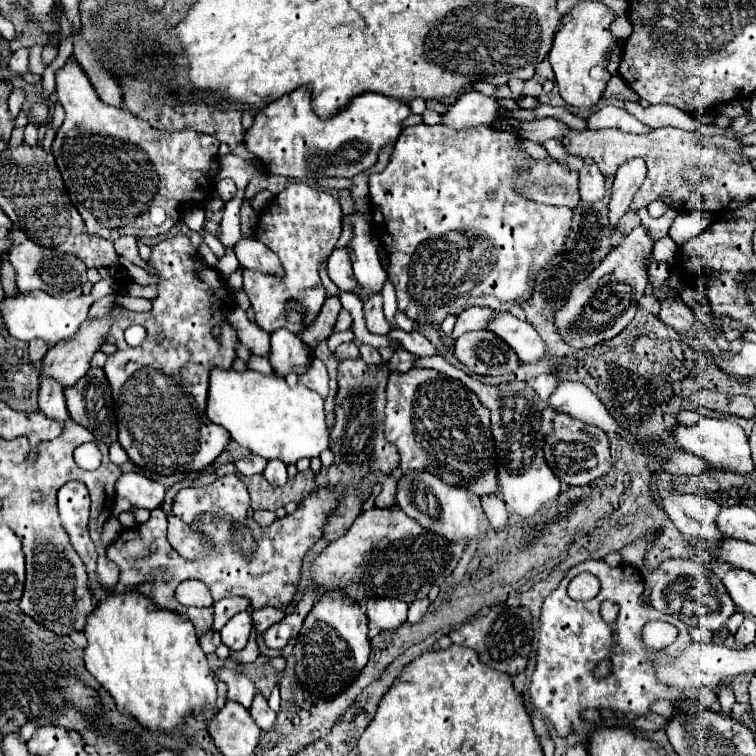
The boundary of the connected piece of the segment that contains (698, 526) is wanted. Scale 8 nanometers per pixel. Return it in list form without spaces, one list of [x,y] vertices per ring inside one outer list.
[[[657,473],[657,491],[661,505],[667,517],[675,523],[675,527],[689,539],[705,539],[711,547],[723,537],[715,517],[719,513],[719,503],[705,495],[695,493],[679,493],[673,487],[673,477],[669,473]]]

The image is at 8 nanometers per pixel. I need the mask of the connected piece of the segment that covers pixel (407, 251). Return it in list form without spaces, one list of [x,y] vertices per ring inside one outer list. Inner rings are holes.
[[[415,125],[415,127],[407,127],[403,129],[403,133],[399,135],[397,143],[395,143],[395,151],[391,155],[389,165],[385,167],[383,173],[371,175],[369,177],[369,193],[371,193],[371,203],[373,203],[373,221],[379,225],[379,229],[383,229],[381,233],[391,237],[391,245],[387,245],[389,249],[389,277],[395,285],[397,291],[397,303],[399,303],[399,311],[403,311],[409,319],[417,321],[417,323],[429,323],[429,325],[439,325],[447,315],[451,313],[461,313],[467,307],[473,305],[481,305],[483,297],[497,297],[499,301],[515,301],[521,303],[531,295],[531,285],[533,285],[533,277],[537,273],[537,269],[541,269],[547,261],[551,261],[565,243],[565,237],[571,229],[571,209],[569,207],[549,207],[549,205],[541,205],[535,201],[527,201],[525,197],[515,193],[515,177],[517,177],[517,165],[523,165],[529,157],[527,153],[517,149],[519,137],[507,133],[507,131],[497,131],[493,127],[481,125],[481,127],[469,127],[469,129],[461,129],[455,131],[447,125]]]

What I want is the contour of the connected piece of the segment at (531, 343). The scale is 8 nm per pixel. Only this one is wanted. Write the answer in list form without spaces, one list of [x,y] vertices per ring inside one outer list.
[[[495,311],[485,329],[501,337],[517,353],[521,363],[535,363],[545,355],[545,343],[535,327],[507,311]]]

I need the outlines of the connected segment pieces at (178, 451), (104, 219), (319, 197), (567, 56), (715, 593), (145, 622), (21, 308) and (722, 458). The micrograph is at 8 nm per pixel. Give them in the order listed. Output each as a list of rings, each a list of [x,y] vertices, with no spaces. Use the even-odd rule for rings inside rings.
[[[185,235],[153,245],[145,265],[159,271],[159,297],[153,299],[153,309],[149,313],[133,313],[125,307],[113,309],[115,321],[107,337],[109,343],[117,345],[117,353],[107,357],[103,369],[117,403],[119,443],[143,471],[159,475],[201,471],[229,443],[229,433],[221,425],[207,423],[203,409],[207,405],[209,371],[213,367],[229,369],[235,359],[237,335],[227,323],[227,315],[233,309],[233,295],[221,275],[197,257]],[[129,325],[143,325],[147,331],[139,347],[125,343],[123,333]],[[215,325],[223,325],[219,337],[211,335]],[[159,331],[165,333],[161,343],[155,341]]]
[[[73,57],[67,59],[67,63],[55,73],[55,81],[57,97],[65,109],[65,121],[53,141],[53,155],[63,175],[69,197],[91,235],[99,235],[109,241],[115,241],[121,235],[157,237],[167,233],[179,221],[179,203],[205,201],[205,197],[213,189],[213,185],[209,185],[209,165],[219,149],[219,141],[215,137],[197,133],[193,129],[171,133],[159,131],[147,121],[133,117],[125,109],[105,105],[89,83],[87,73]]]
[[[289,181],[287,189],[277,193],[267,213],[259,219],[255,237],[265,243],[273,253],[281,255],[281,263],[287,271],[285,279],[269,277],[259,271],[243,271],[243,289],[249,295],[255,311],[255,323],[273,333],[281,327],[299,335],[321,311],[327,295],[319,277],[319,265],[335,249],[341,235],[341,207],[339,201],[327,191],[309,187],[307,183]]]
[[[581,1],[573,7],[571,15],[567,17],[567,23],[557,31],[553,49],[547,59],[555,71],[555,83],[567,105],[591,109],[599,103],[605,85],[611,79],[607,71],[607,51],[615,43],[621,45],[621,41],[613,39],[609,31],[613,19],[615,15],[605,3]]]
[[[667,559],[659,569],[651,571],[647,583],[651,587],[649,603],[661,613],[681,617],[681,621],[685,621],[685,625],[689,627],[705,625],[711,631],[719,631],[735,613],[735,605],[729,593],[725,593],[725,585],[721,585],[721,579],[697,561]]]
[[[113,593],[113,595],[107,595],[105,601],[101,601],[93,613],[89,613],[89,619],[87,619],[87,625],[83,629],[85,637],[87,637],[87,647],[85,647],[85,667],[87,671],[113,695],[115,703],[117,703],[117,709],[121,713],[127,713],[131,717],[135,717],[143,727],[151,729],[151,731],[173,731],[177,725],[181,725],[193,709],[197,707],[205,707],[205,705],[213,705],[215,699],[217,699],[217,687],[215,687],[215,675],[213,671],[209,669],[207,665],[207,657],[199,645],[199,637],[195,635],[195,629],[193,629],[193,623],[187,619],[187,617],[181,617],[181,613],[169,613],[169,609],[157,609],[155,605],[151,605],[153,601],[149,601],[149,597],[141,597],[139,593]]]
[[[107,277],[107,279],[101,279],[93,291],[89,295],[81,295],[77,299],[63,299],[63,297],[53,297],[45,291],[33,291],[33,293],[13,293],[13,295],[7,295],[1,303],[1,313],[3,313],[3,321],[5,321],[5,327],[7,331],[19,339],[19,341],[31,341],[31,339],[43,339],[47,341],[49,345],[55,345],[63,339],[69,339],[77,333],[77,329],[81,327],[81,323],[87,319],[87,311],[91,307],[93,301],[105,297],[105,295],[111,295],[111,293],[117,293],[119,285],[117,285],[117,279],[113,277]]]
[[[701,417],[693,427],[677,423],[671,433],[673,433],[679,447],[683,447],[689,453],[699,455],[711,467],[727,469],[727,471],[733,471],[733,473],[739,473],[739,475],[749,475],[749,473],[755,471],[755,463],[753,463],[751,451],[749,451],[749,439],[747,439],[745,431],[735,421]]]

